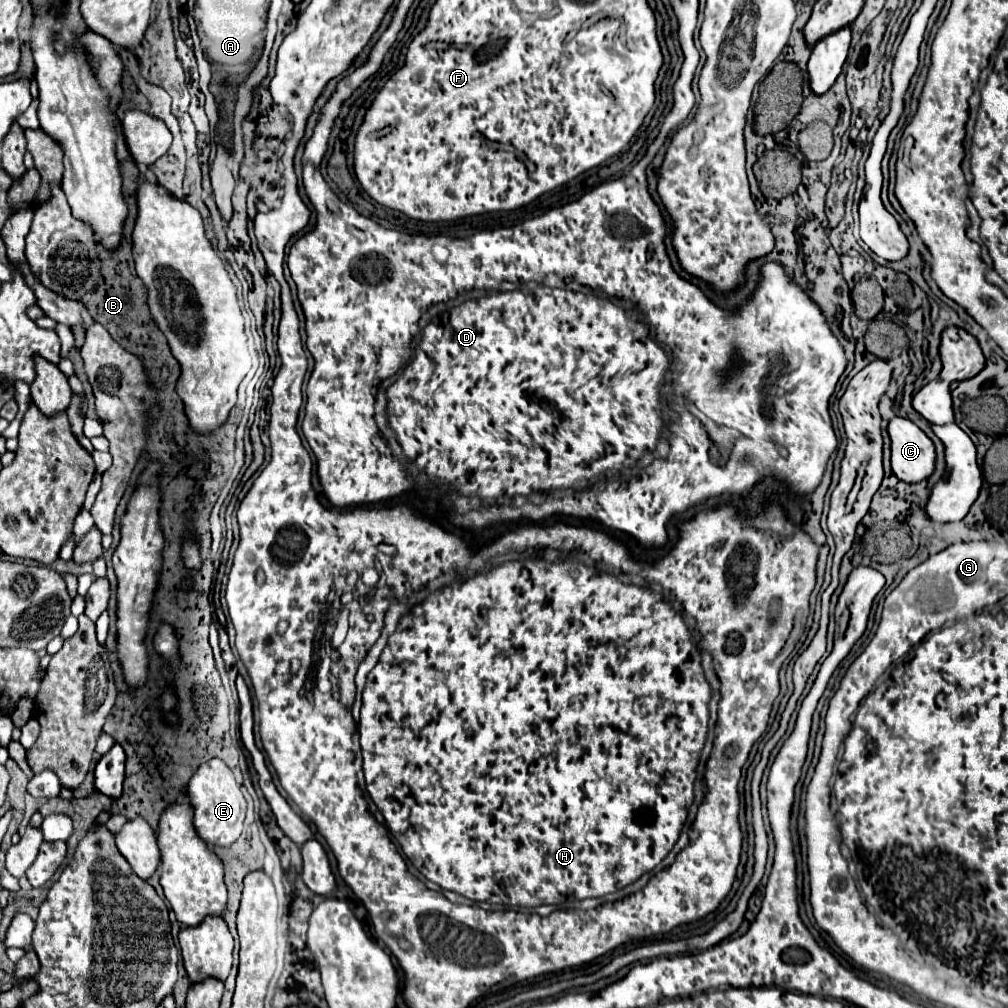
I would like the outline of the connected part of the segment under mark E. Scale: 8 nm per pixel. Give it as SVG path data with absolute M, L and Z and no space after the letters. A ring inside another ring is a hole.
M218 758L204 762L188 782L188 802L194 806L194 828L210 846L230 846L238 840L246 816L246 800L234 780L232 770Z

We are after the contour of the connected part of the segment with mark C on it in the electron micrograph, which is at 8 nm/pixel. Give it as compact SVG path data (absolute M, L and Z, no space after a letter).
M892 418L888 422L890 436L890 466L898 480L920 482L934 472L934 444L910 420Z

